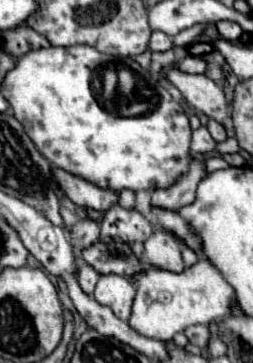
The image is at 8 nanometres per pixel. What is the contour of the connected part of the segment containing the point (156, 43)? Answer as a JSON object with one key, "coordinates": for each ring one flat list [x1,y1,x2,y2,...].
{"coordinates":[[153,32,153,34,151,34,151,40,149,40,149,48,151,48,151,50,165,52,165,50,169,50,171,46,173,46,173,42,171,42,171,38,169,38,167,34,163,34,163,32]]}

